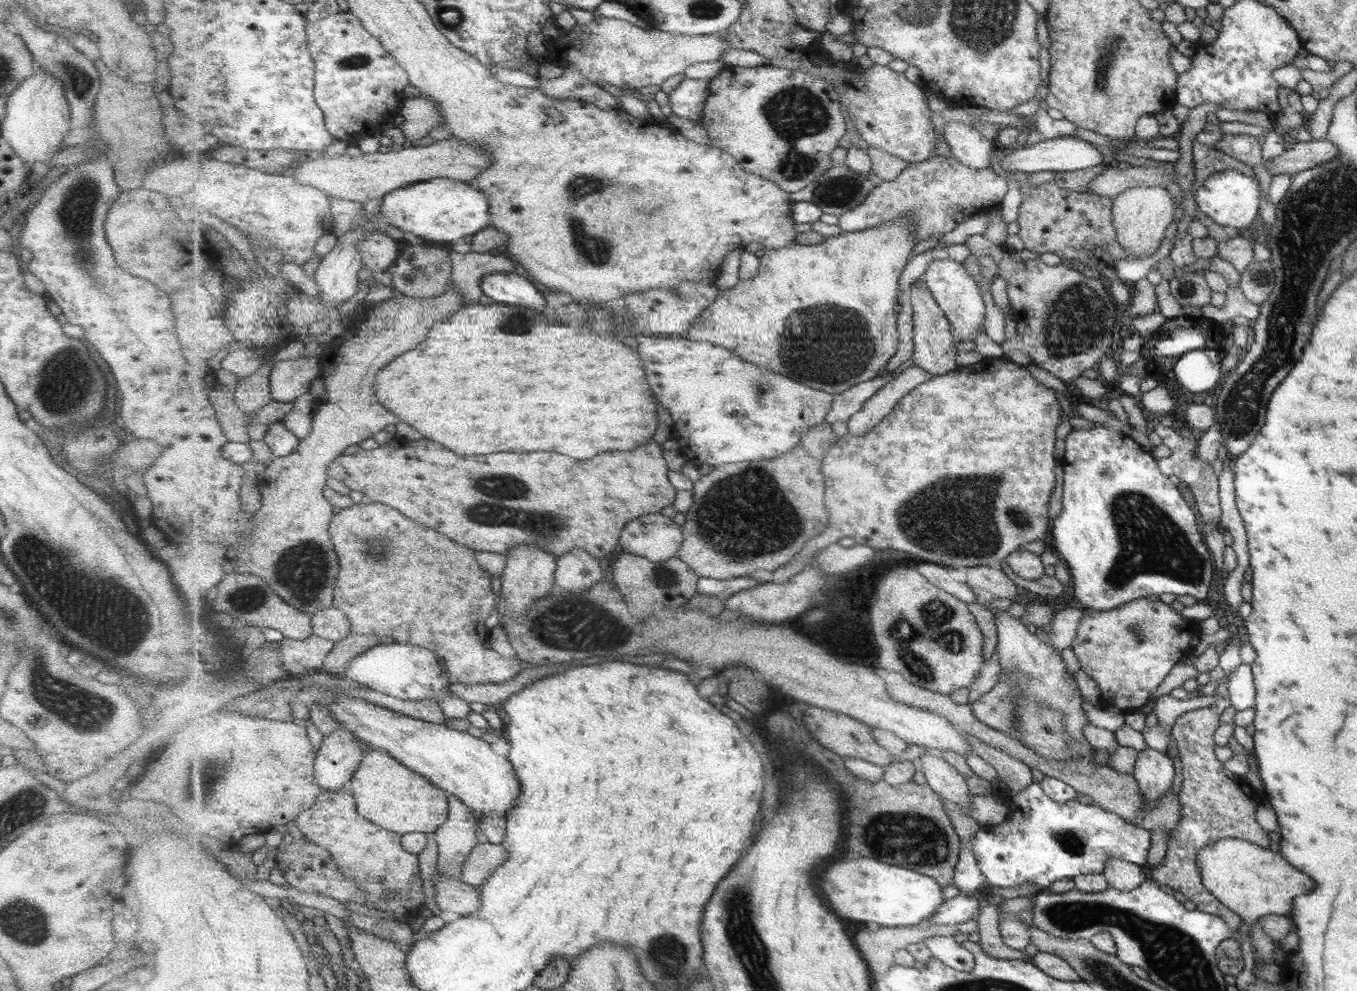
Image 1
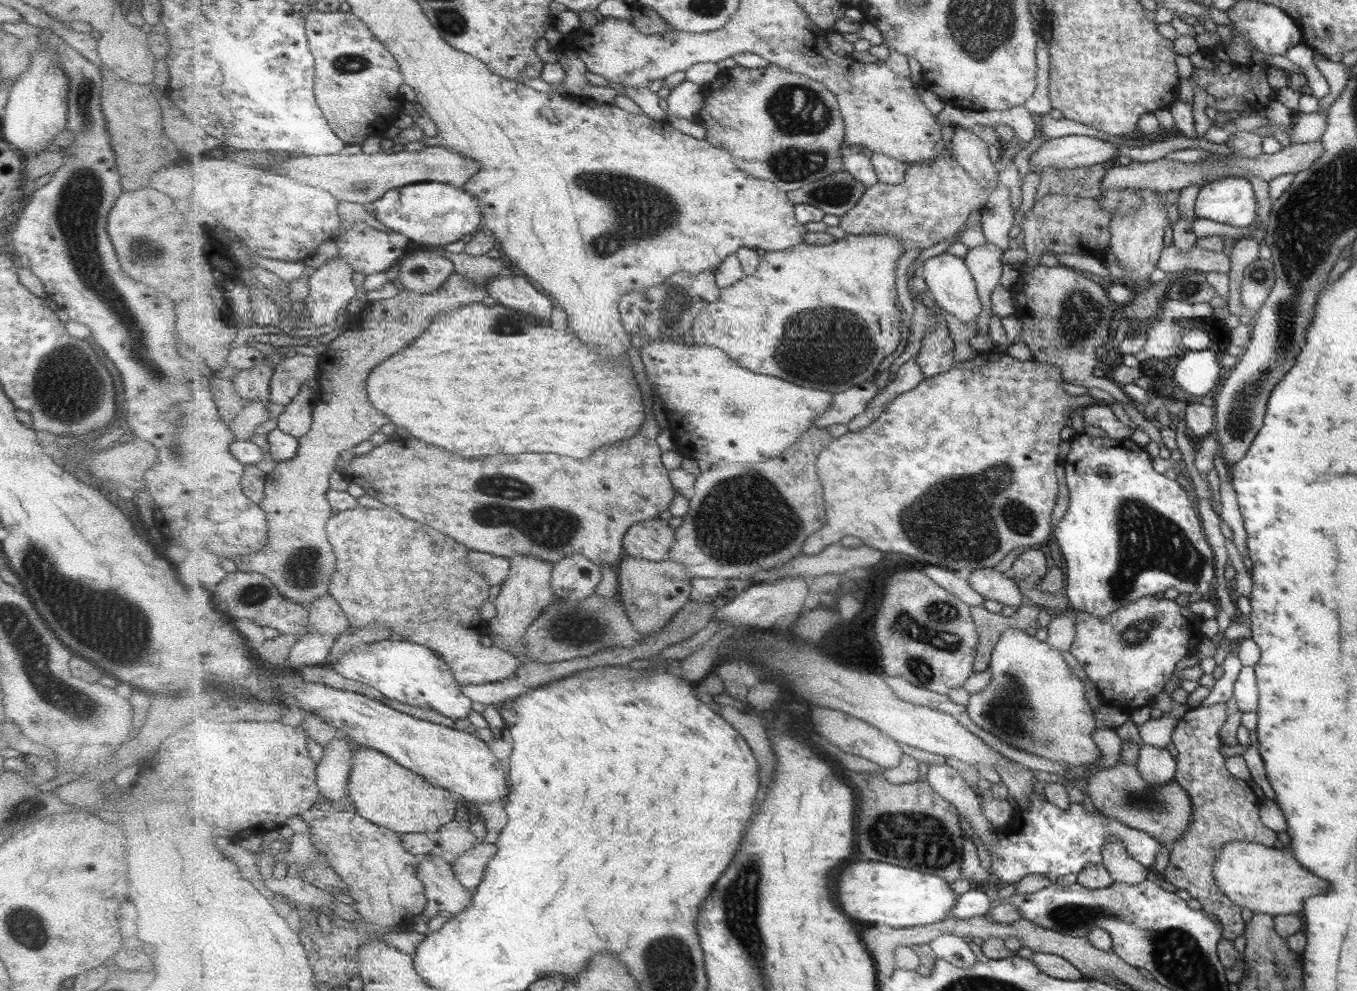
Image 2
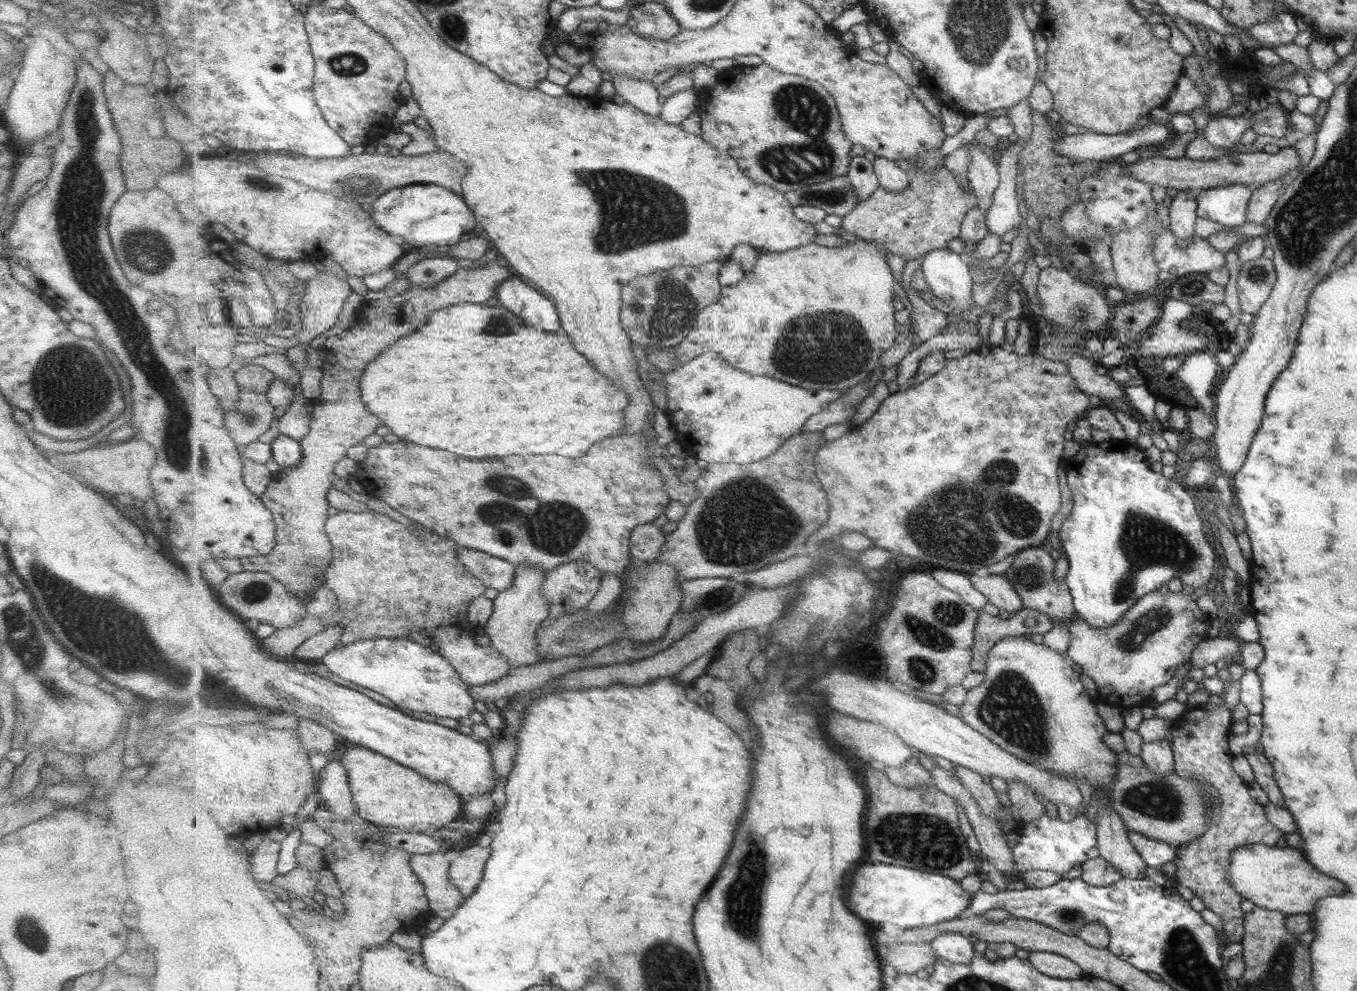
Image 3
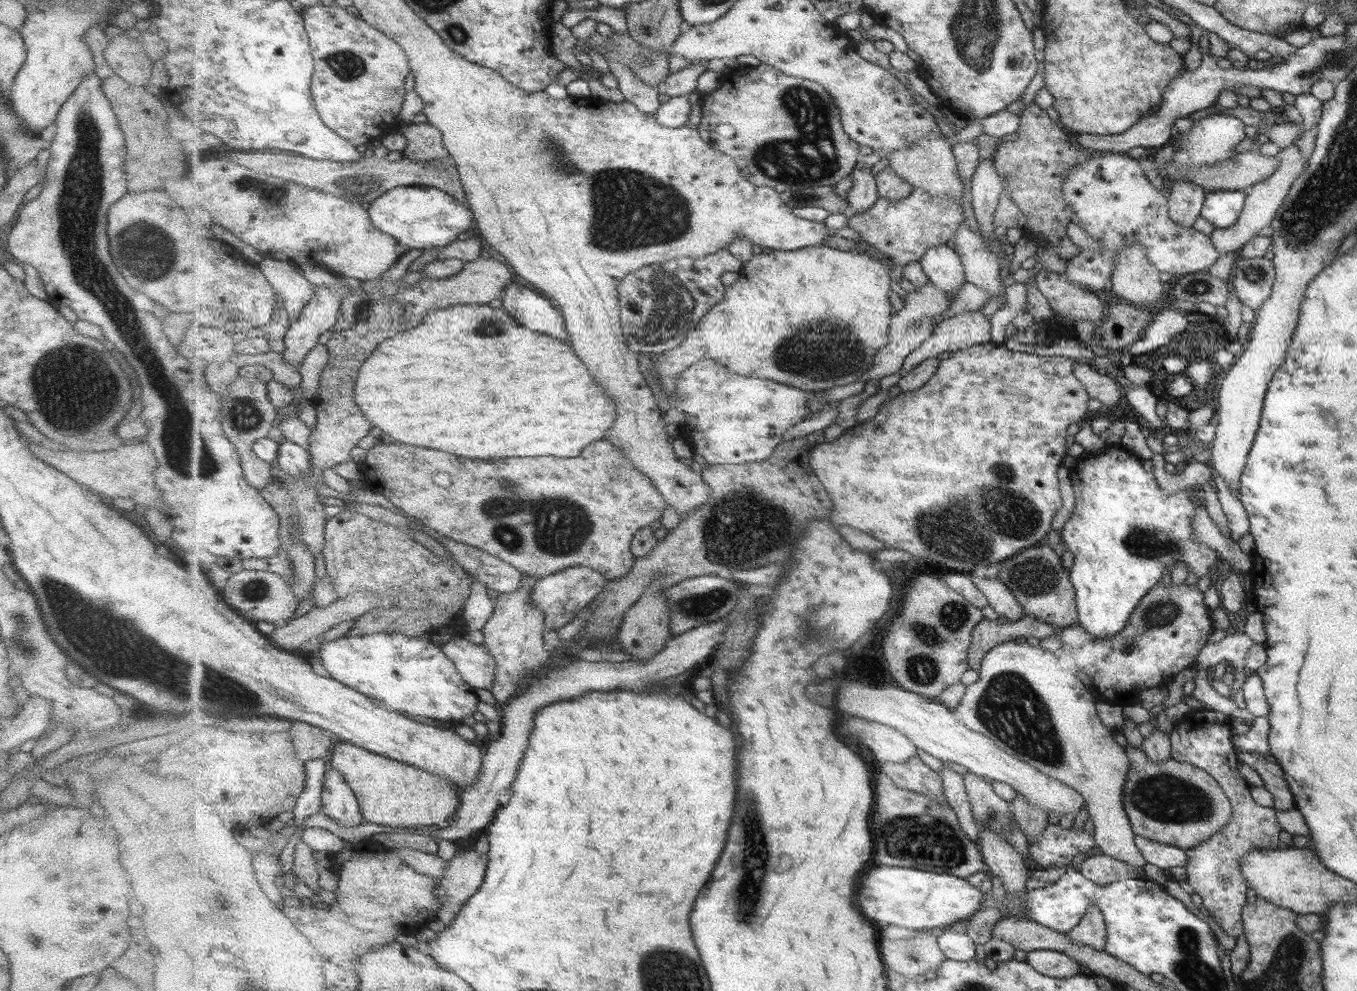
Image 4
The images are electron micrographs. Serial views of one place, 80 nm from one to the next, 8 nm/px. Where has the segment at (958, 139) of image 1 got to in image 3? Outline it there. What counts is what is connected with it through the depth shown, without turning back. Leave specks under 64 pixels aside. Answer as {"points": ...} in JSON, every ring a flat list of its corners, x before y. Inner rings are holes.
{"points":[[976,142,964,146,970,150,967,178,979,199,979,208,986,214,993,204,993,194,998,185,996,157,989,157,987,150]]}

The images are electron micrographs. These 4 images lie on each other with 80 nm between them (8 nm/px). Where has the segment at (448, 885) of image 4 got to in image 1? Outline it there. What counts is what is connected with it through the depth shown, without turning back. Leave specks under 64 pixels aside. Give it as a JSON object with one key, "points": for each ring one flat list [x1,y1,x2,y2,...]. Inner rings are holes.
{"points":[[501,843,479,844,465,861,464,876,460,880,481,889,487,883,487,879,493,876,494,870,505,865,507,859,507,850]]}

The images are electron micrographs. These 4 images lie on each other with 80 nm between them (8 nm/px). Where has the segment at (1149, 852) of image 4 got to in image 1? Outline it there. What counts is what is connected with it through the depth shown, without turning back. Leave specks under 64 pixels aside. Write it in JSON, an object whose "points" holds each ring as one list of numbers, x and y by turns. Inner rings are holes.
{"points":[[1026,784,1021,790,1011,789,995,792,1005,801,1009,818,994,825,982,825,975,838,967,841,962,849,971,849,977,856,979,868,986,875,991,887,1013,888,1031,885,1037,892,1045,891,1056,880,1077,877,1079,874,1097,874,1105,868,1106,859,1122,859,1136,866,1143,866,1150,846,1150,832,1127,823,1120,815,1104,811,1102,807,1081,804,1077,799,1067,802,1053,802,1038,784]]}

